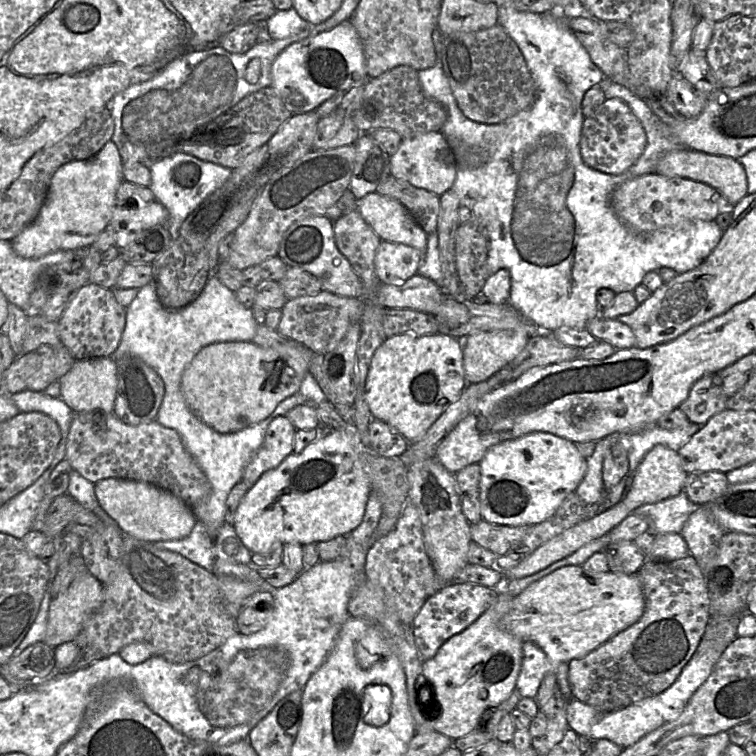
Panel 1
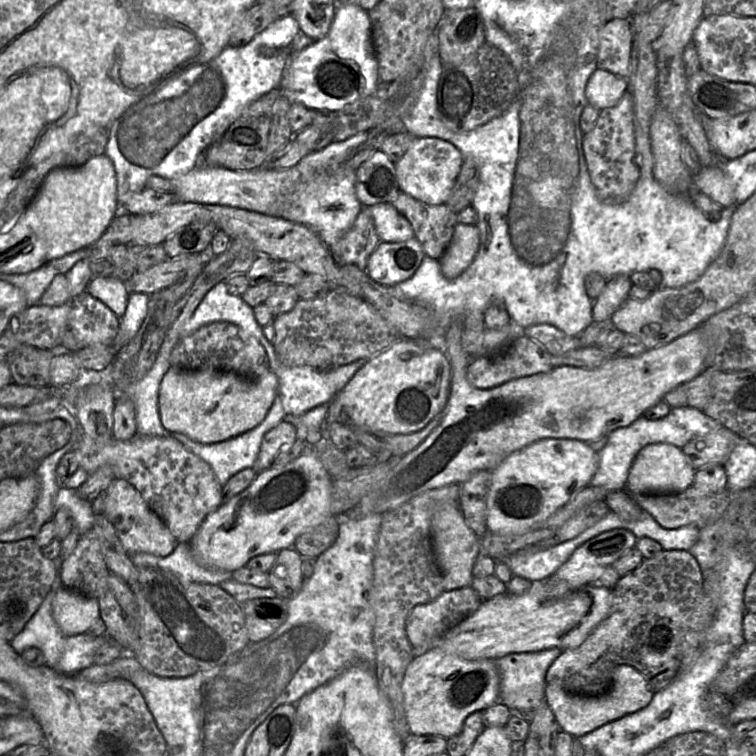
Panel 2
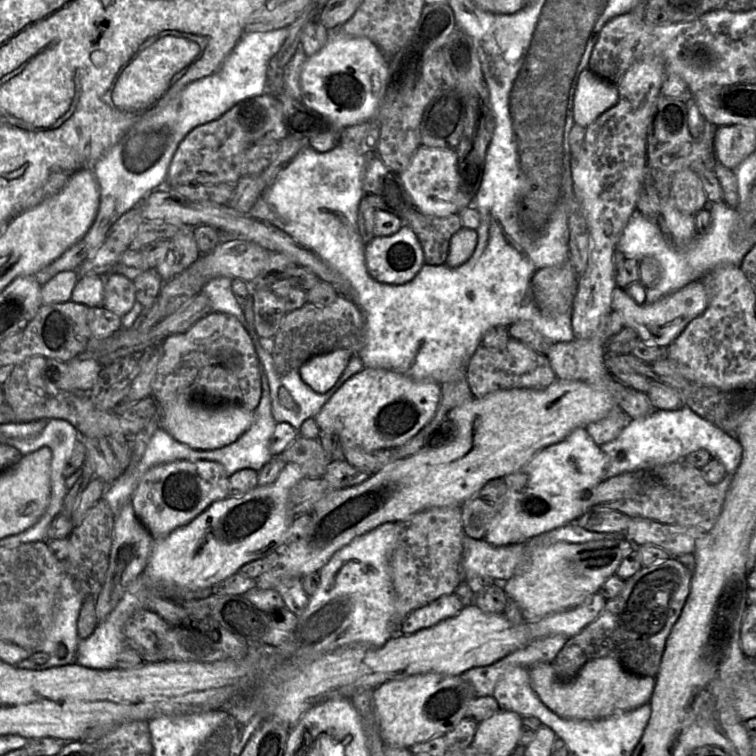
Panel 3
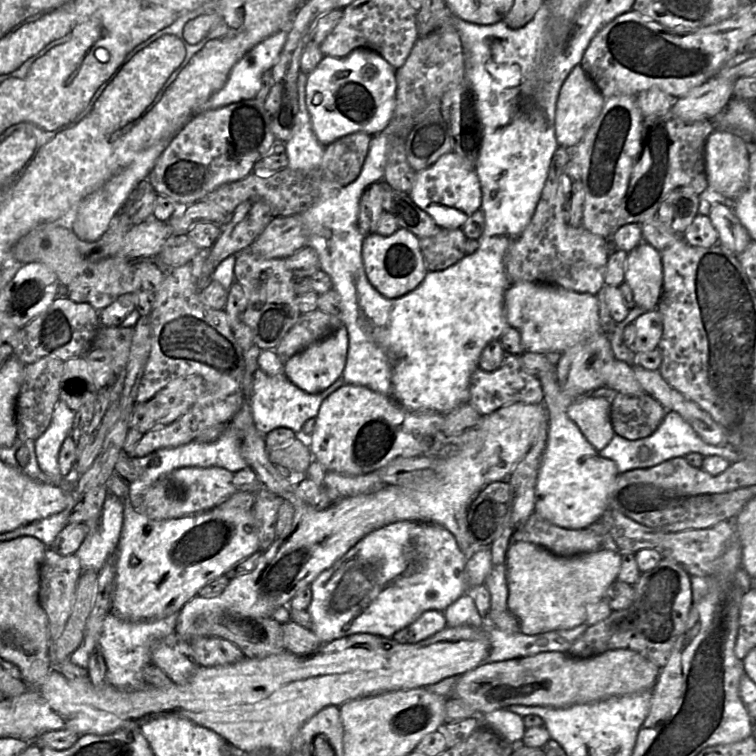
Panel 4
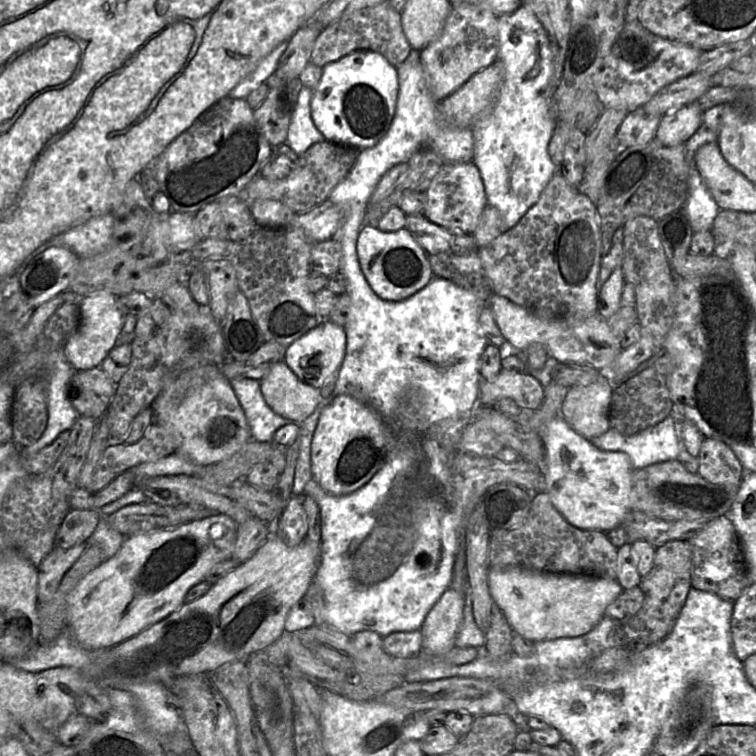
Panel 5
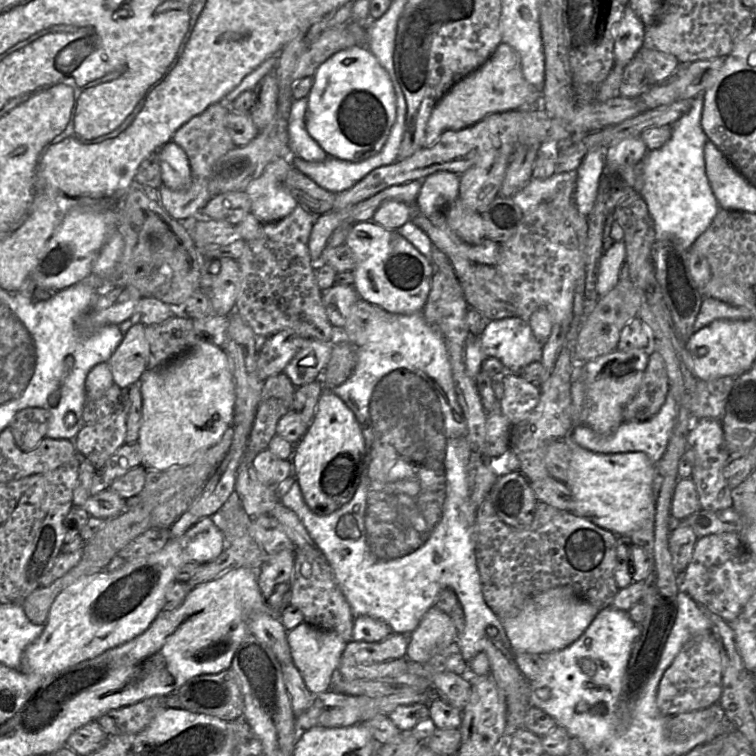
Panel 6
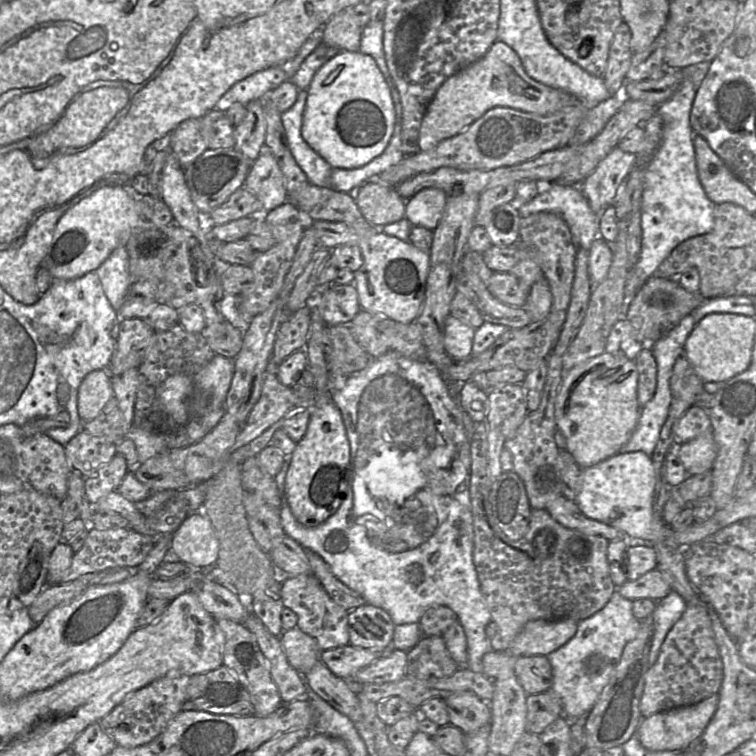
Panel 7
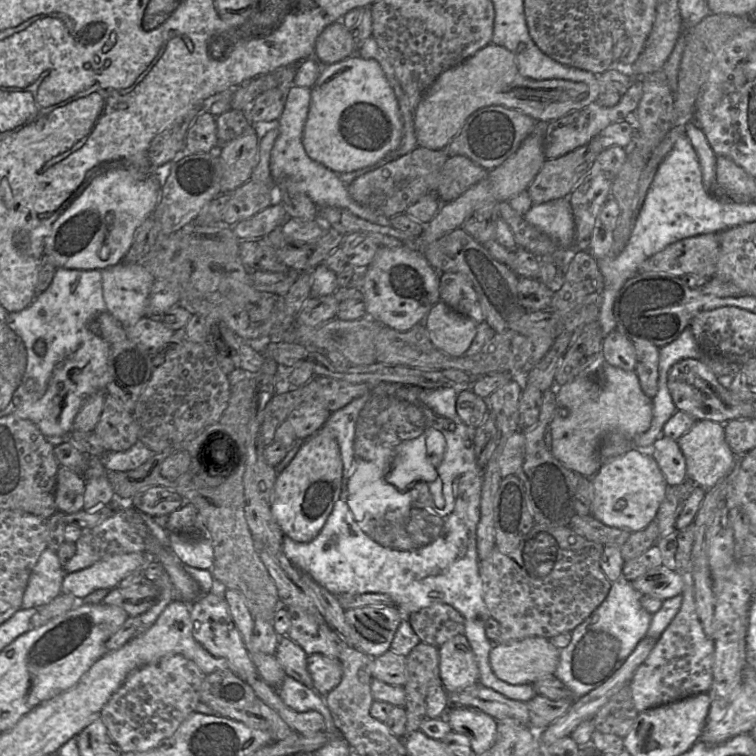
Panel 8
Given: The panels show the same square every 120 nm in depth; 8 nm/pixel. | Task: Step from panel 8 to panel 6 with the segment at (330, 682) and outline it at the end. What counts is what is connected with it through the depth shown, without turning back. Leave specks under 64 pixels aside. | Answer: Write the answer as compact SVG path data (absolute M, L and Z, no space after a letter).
M392 633L379 642L347 643L341 656L343 664L376 663L395 660L406 656L409 637L406 634Z

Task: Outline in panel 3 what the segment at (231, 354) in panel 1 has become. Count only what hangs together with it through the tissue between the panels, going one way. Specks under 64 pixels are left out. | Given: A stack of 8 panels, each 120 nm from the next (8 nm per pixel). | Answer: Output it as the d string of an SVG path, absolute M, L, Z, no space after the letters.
M179 393L171 404L159 406L161 427L179 442L199 450L223 447L236 441L254 422L254 411L238 405L205 407L194 400L190 393Z

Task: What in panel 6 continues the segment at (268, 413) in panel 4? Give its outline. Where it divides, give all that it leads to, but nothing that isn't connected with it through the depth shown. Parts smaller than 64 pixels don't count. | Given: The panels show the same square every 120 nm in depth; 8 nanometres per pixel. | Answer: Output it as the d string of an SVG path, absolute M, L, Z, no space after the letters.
M248 451L242 457L238 468L235 491L250 518L270 514L279 502L276 491L263 484L254 468L253 459L257 453Z

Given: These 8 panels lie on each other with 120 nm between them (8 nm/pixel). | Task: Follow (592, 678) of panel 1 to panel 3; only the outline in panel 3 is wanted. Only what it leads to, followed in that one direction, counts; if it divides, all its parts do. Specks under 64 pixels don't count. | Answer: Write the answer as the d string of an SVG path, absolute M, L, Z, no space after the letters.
M668 557L662 562L641 569L625 581L624 588L614 598L607 600L597 618L582 631L569 638L551 662L556 676L561 680L574 678L581 668L591 660L613 658L631 672L640 676L657 675L666 641L677 622L690 593L693 573L677 557Z

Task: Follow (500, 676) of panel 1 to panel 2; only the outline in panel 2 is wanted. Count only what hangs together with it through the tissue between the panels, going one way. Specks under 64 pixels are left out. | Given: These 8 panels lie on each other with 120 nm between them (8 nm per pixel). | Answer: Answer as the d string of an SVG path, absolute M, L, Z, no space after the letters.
M435 647L425 654L416 655L411 661L406 669L401 690L410 733L439 735L448 739L462 730L465 719L471 713L485 710L500 700L500 675L492 659L467 660Z

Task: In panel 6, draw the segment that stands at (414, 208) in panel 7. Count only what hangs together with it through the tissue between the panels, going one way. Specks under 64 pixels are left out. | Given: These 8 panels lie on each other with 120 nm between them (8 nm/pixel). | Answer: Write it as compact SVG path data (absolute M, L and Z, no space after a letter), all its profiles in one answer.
M440 171L424 179L414 203L415 210L428 217L440 214L446 206L458 198L460 176Z

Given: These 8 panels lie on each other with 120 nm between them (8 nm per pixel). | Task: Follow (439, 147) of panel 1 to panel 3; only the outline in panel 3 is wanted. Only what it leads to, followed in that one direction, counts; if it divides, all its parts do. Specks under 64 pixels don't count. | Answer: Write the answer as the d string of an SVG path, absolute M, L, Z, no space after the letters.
M420 145L407 168L398 175L415 208L427 215L445 217L458 214L472 205L472 198L461 188L458 157L454 149Z

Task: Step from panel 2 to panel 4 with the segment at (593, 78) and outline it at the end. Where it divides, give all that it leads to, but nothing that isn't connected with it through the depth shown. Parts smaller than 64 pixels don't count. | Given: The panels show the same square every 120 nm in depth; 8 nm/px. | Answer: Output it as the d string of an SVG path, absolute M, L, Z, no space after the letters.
M575 66L563 82L558 96L555 114L555 135L558 145L565 148L575 146L601 112L605 100L582 66Z

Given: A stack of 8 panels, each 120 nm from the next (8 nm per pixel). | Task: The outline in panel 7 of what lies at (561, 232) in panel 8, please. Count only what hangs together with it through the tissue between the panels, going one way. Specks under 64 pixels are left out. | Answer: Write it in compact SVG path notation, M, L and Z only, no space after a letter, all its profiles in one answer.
M544 183L543 190L518 210L525 218L538 212L559 215L569 226L578 249L589 249L594 240L601 238L599 214L590 208L578 185Z

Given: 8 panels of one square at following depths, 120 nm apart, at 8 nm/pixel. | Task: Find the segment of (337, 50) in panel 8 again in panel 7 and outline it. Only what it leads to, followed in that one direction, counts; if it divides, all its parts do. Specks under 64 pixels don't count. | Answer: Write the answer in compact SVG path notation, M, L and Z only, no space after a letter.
M345 9L322 27L322 43L339 51L358 52L362 28L357 24L353 9Z

